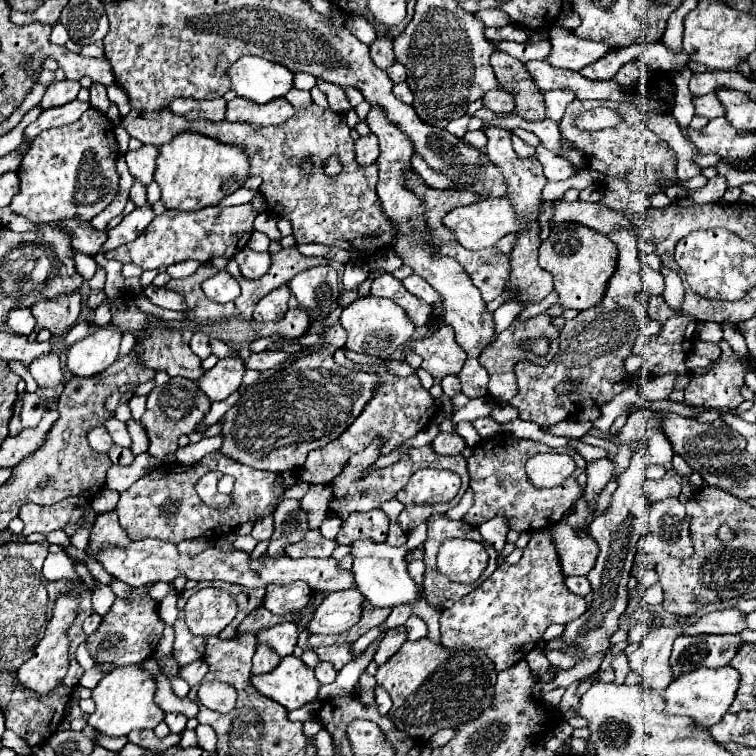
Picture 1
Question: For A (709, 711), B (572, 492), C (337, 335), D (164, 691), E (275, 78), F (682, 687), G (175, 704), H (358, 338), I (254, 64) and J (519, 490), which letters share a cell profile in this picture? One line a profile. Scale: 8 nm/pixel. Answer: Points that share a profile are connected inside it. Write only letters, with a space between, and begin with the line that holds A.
A F
B J
C
D G
E I
H

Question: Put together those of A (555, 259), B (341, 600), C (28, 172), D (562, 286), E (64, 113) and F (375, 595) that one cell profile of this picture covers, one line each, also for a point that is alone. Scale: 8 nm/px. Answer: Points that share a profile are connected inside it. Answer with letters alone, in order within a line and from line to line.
A D
B
C
E
F

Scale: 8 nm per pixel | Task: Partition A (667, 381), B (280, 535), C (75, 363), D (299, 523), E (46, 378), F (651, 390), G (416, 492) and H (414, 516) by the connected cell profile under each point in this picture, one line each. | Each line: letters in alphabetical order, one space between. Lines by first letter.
A F
B D
C
E
G
H

